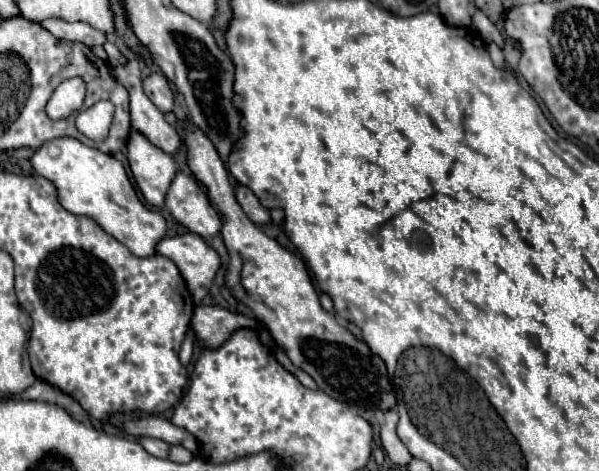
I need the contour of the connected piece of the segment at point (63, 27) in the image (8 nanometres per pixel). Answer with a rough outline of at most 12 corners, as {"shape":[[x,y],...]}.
{"shape":[[62,18],[40,22],[50,34],[70,42],[82,42],[106,58],[104,34],[86,22]]}

